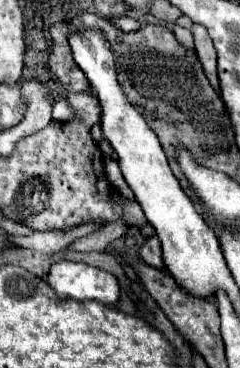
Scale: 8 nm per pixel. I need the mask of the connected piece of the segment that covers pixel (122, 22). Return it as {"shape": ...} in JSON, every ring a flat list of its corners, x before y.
{"shape":[[118,17,118,19,108,19,108,21,120,31,136,31,136,29,140,29,140,23,136,19,132,19,132,17]]}

